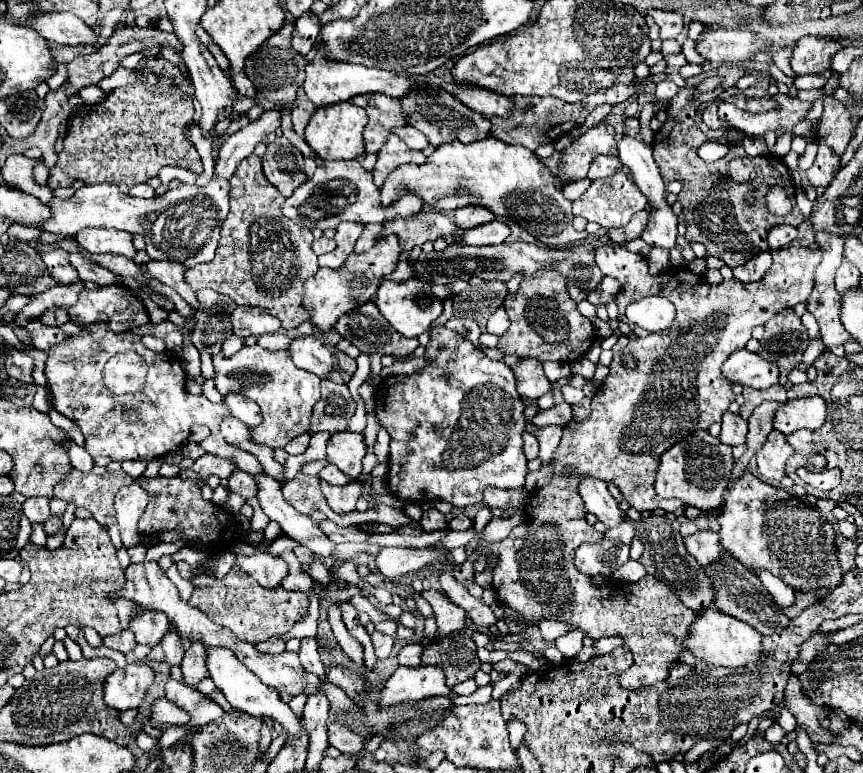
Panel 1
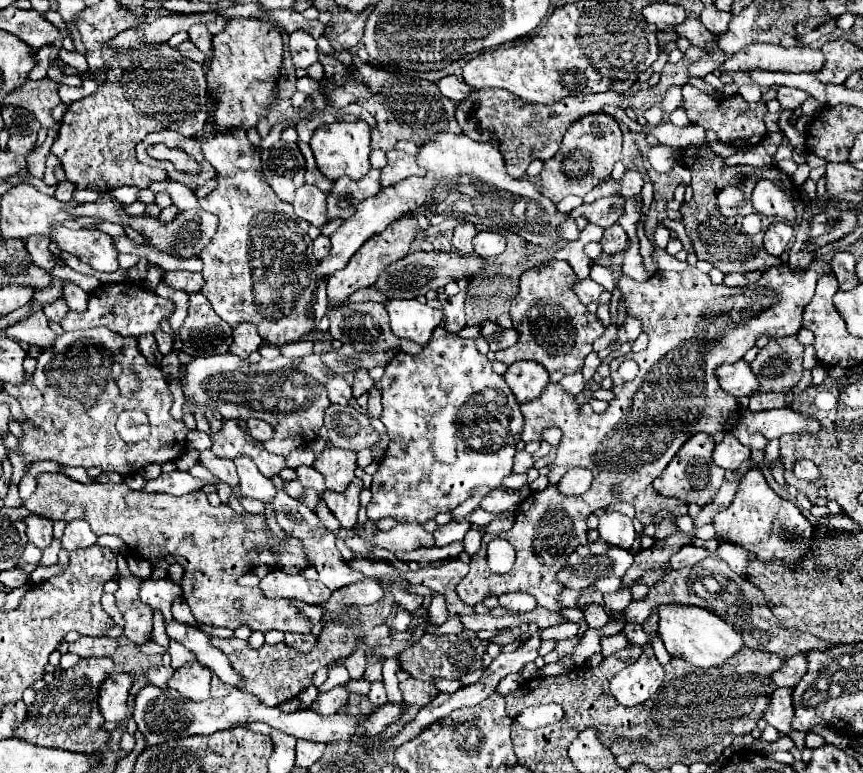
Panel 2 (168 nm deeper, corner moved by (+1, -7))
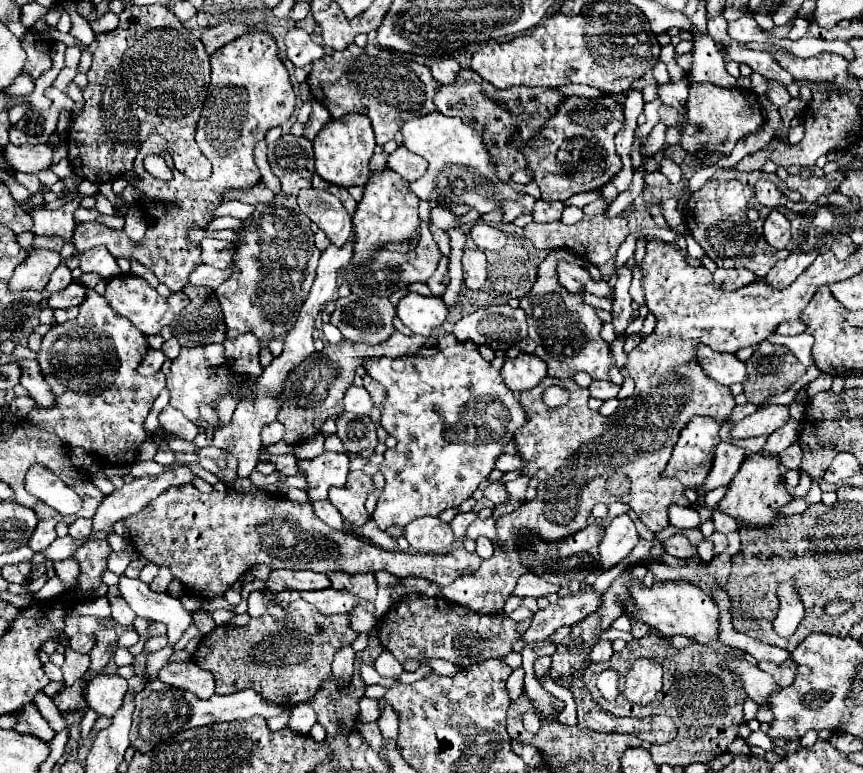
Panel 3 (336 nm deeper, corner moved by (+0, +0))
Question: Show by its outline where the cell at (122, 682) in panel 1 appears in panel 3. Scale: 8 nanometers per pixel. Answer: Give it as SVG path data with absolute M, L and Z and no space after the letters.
M96 675L88 681L86 687L86 701L90 709L98 715L114 717L122 707L124 695L128 691L128 683L120 675Z

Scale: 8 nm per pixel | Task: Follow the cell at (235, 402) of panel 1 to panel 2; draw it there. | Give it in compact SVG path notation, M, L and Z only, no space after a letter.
M247 418L245 422L249 424L249 432L251 432L251 436L257 438L259 442L267 442L267 440L273 438L273 428L271 428L267 422L257 420L257 418Z

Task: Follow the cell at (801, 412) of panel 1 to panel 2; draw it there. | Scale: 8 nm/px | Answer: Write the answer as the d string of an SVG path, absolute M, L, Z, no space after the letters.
M779 408L779 410L765 410L765 412L741 412L741 422L747 424L749 432L761 432L767 440L781 438L781 434L793 434L799 430L817 432L819 424L817 420L809 416L801 416L799 412L791 408Z

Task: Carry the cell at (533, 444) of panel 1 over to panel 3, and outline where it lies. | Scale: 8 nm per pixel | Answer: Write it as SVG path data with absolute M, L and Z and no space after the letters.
M502 455L496 461L496 469L504 471L504 473L514 471L514 469L522 469L522 465L524 465L524 459L520 455Z

